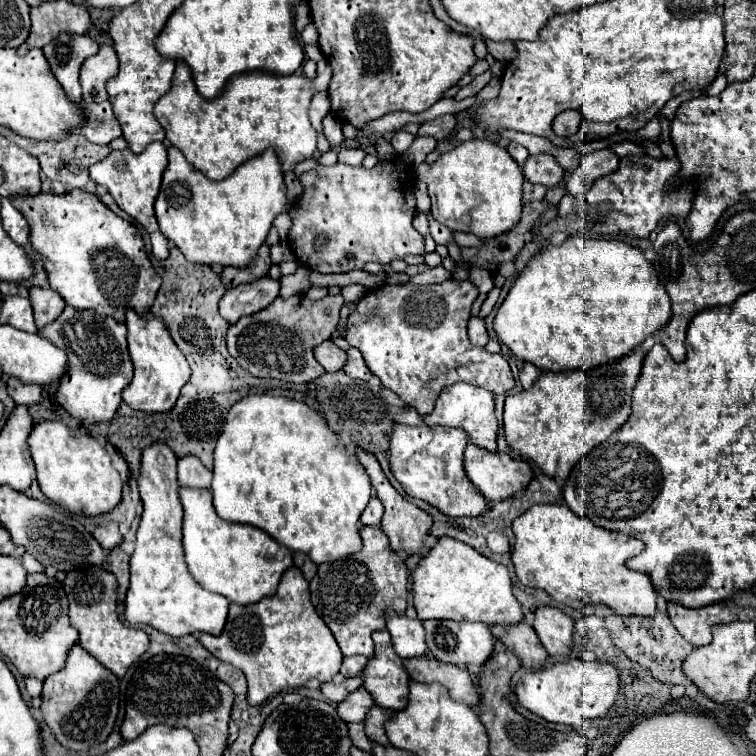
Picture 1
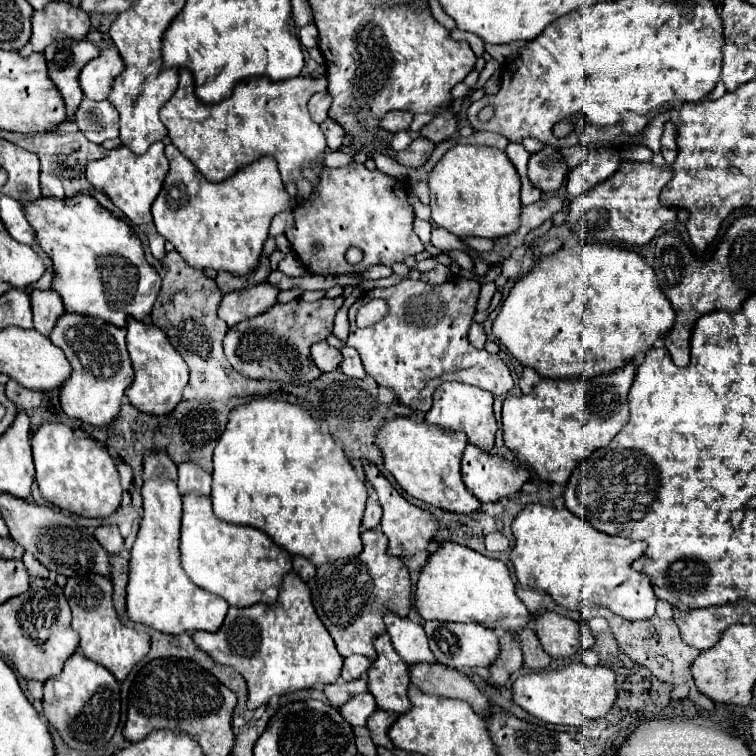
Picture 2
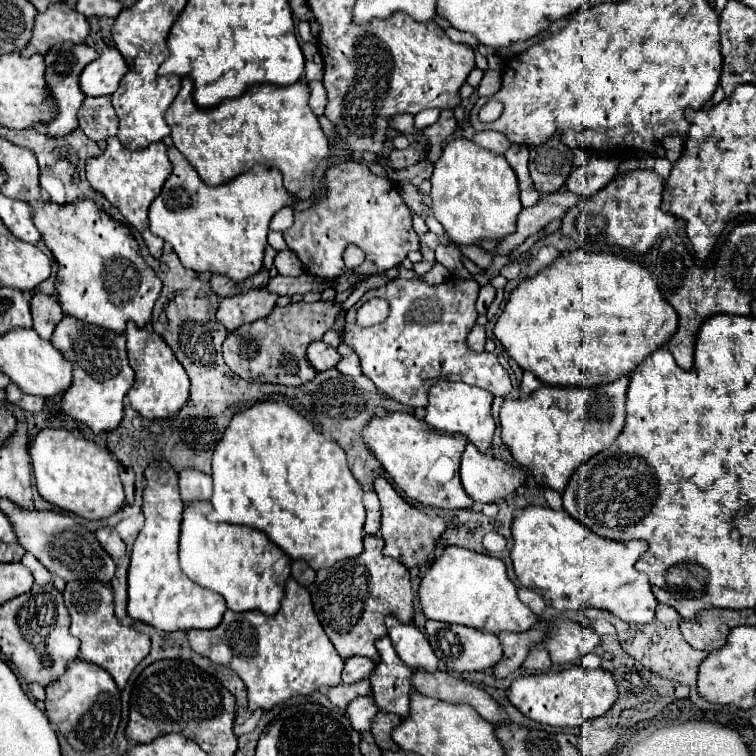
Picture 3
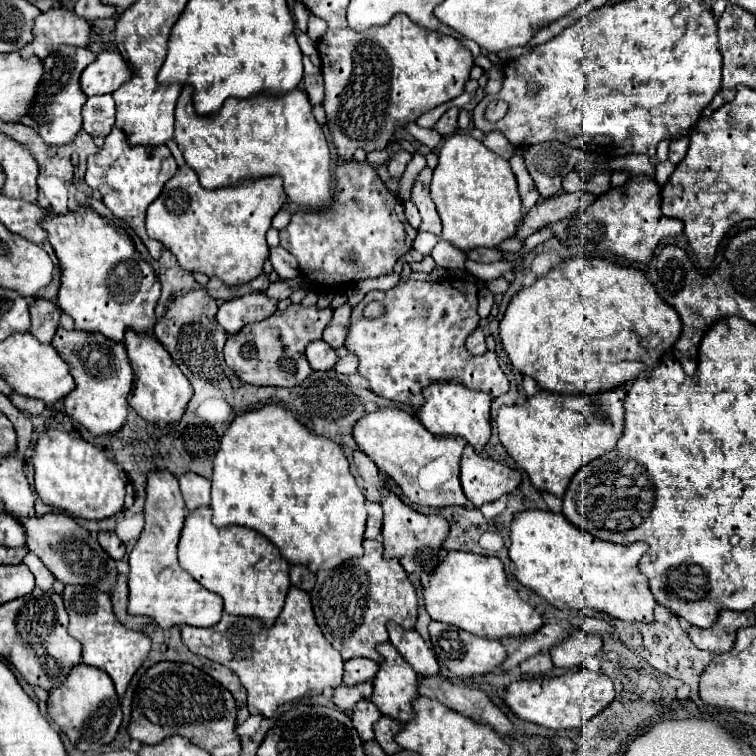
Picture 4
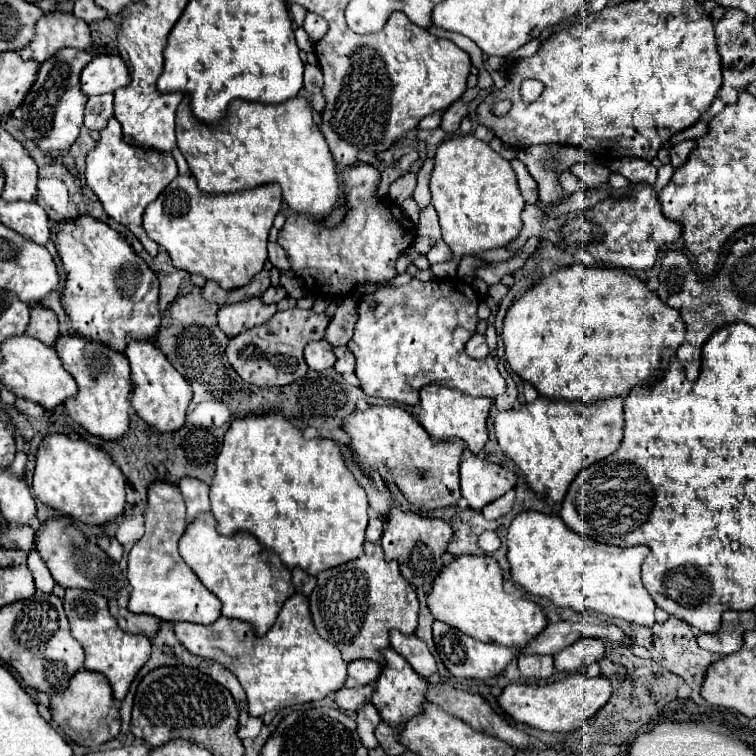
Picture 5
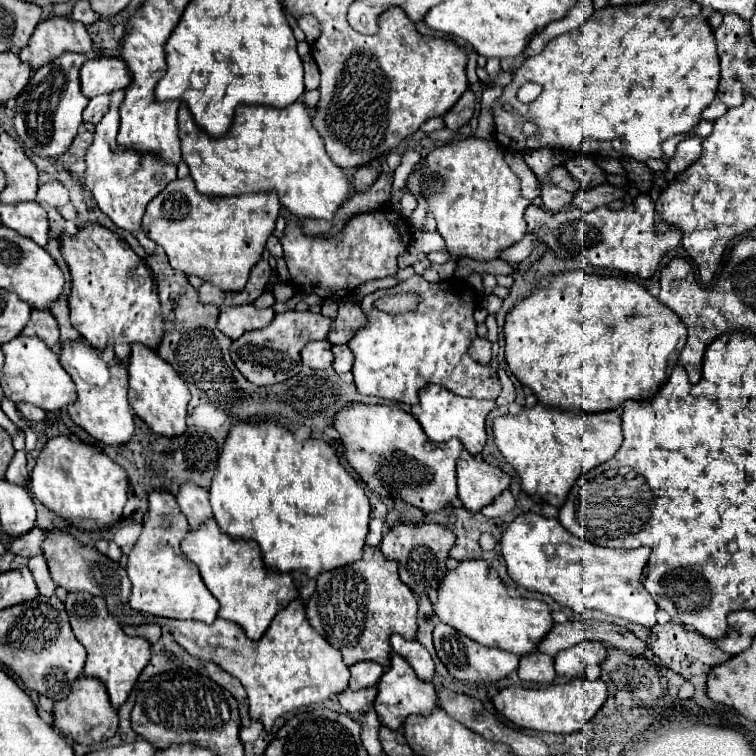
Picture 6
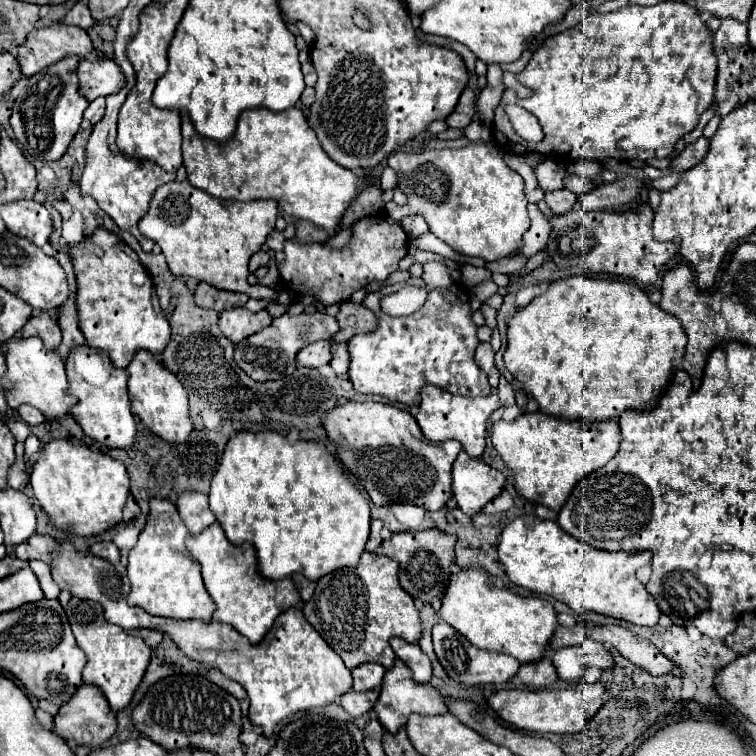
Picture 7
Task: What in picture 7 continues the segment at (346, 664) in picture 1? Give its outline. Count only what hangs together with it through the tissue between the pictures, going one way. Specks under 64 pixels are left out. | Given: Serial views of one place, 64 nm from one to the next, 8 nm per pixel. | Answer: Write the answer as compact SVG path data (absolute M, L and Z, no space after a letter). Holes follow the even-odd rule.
M374 662L360 664L360 666L356 666L356 668L352 670L352 678L354 678L352 690L354 690L354 692L376 690L376 688L380 688L384 674L386 674L386 670L384 670L384 666L380 666L380 664L374 664Z

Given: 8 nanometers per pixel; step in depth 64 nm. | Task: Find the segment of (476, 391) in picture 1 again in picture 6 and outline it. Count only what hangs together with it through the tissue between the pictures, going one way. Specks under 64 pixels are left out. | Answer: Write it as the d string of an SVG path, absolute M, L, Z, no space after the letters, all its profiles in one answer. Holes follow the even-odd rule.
M428 384L420 390L420 408L422 408L422 414L418 416L418 422L432 442L446 442L450 438L458 438L470 454L480 454L486 444L484 422L486 422L488 412L496 408L496 402L456 396L448 392L446 388Z

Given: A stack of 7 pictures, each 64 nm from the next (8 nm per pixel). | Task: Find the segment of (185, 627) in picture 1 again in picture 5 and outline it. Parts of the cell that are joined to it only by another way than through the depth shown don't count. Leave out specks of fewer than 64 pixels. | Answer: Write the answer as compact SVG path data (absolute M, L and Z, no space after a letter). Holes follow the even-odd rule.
M158 482L148 488L146 506L146 532L138 540L128 556L128 582L130 582L130 612L152 614L162 622L196 622L214 624L220 618L220 600L204 588L192 570L182 562L178 554L178 540L186 530L186 508L176 484Z

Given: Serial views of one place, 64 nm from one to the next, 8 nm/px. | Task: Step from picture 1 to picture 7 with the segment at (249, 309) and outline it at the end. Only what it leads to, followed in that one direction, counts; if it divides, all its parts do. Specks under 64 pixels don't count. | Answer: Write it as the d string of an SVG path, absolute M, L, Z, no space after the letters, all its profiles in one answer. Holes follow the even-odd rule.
M232 308L220 314L218 326L228 340L238 344L252 332L260 332L262 328L270 326L270 322L272 322L272 316L268 314L268 310L250 312L248 308Z

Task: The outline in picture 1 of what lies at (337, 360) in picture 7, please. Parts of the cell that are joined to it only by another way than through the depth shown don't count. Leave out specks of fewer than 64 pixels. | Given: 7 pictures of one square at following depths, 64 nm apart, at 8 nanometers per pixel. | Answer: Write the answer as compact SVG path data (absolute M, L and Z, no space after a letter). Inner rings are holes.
M350 348L346 354L348 354L348 362L344 366L344 372L348 376L352 376L352 378L358 378L358 380L370 380L372 372L368 370L368 366L366 366L360 350L358 348Z

